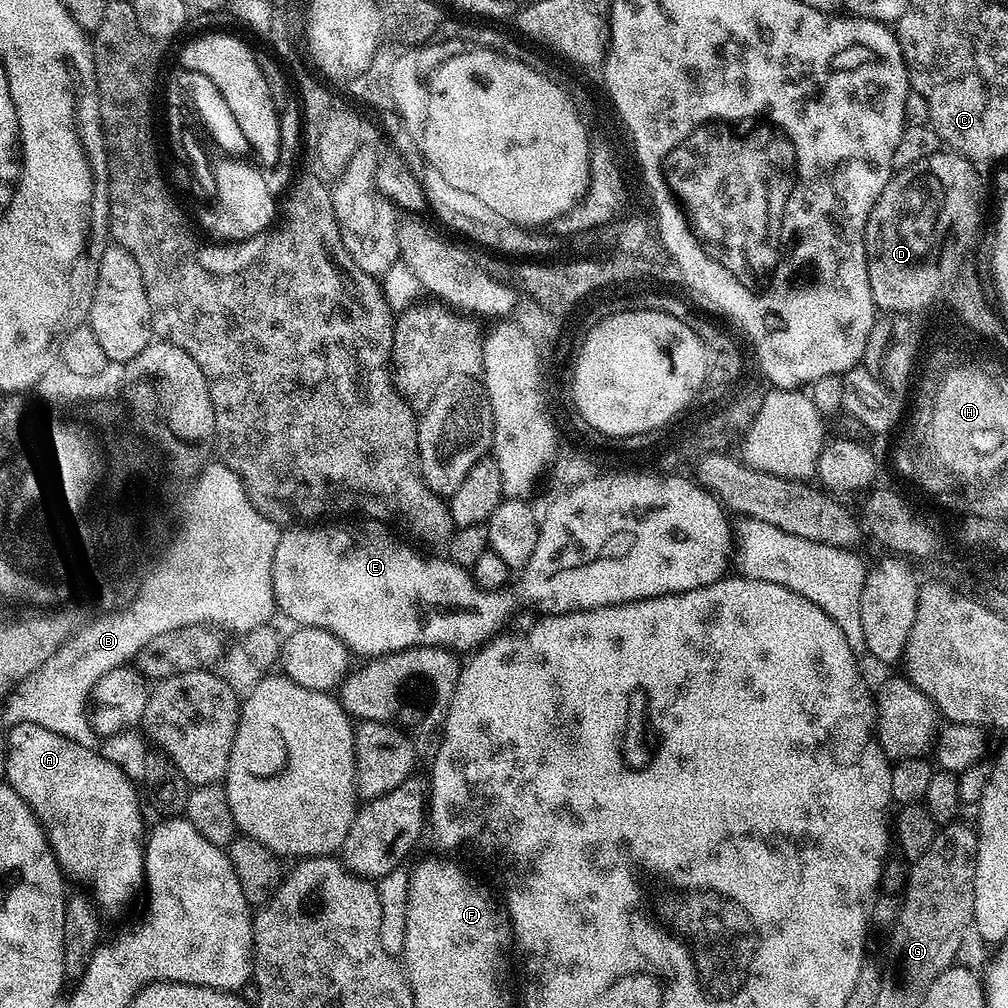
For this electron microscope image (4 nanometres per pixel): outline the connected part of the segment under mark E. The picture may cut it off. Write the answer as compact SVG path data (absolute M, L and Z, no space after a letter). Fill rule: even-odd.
M339 531L333 534L301 532L289 535L284 533L278 542L278 550L274 550L274 566L272 567L272 589L274 590L276 607L281 613L285 612L293 620L293 625L321 628L330 634L334 634L355 655L357 652L358 655L364 656L360 658L385 656L387 652L401 652L407 648L447 648L456 654L468 651L468 653L471 653L473 650L487 645L503 629L500 627L504 624L504 616L502 613L496 612L495 599L497 597L477 586L476 581L470 575L469 569L458 566L447 558L427 560L426 557L419 556L416 552L419 551L413 545L399 544L394 538L370 538Z

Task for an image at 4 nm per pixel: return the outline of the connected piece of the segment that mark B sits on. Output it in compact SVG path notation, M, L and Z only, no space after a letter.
M110 609L102 610L100 616L85 621L83 628L78 629L73 635L64 641L62 651L59 655L51 659L39 673L32 676L25 685L25 689L16 696L11 696L9 700L3 701L5 725L11 726L21 724L22 722L30 722L42 726L46 730L54 730L54 734L62 734L66 738L70 738L74 742L78 742L80 746L93 748L97 745L98 735L90 723L88 712L85 708L90 700L92 689L96 682L119 666L123 666L139 655L149 643L144 640L144 616L140 616L140 612L126 612L126 614L114 614Z

